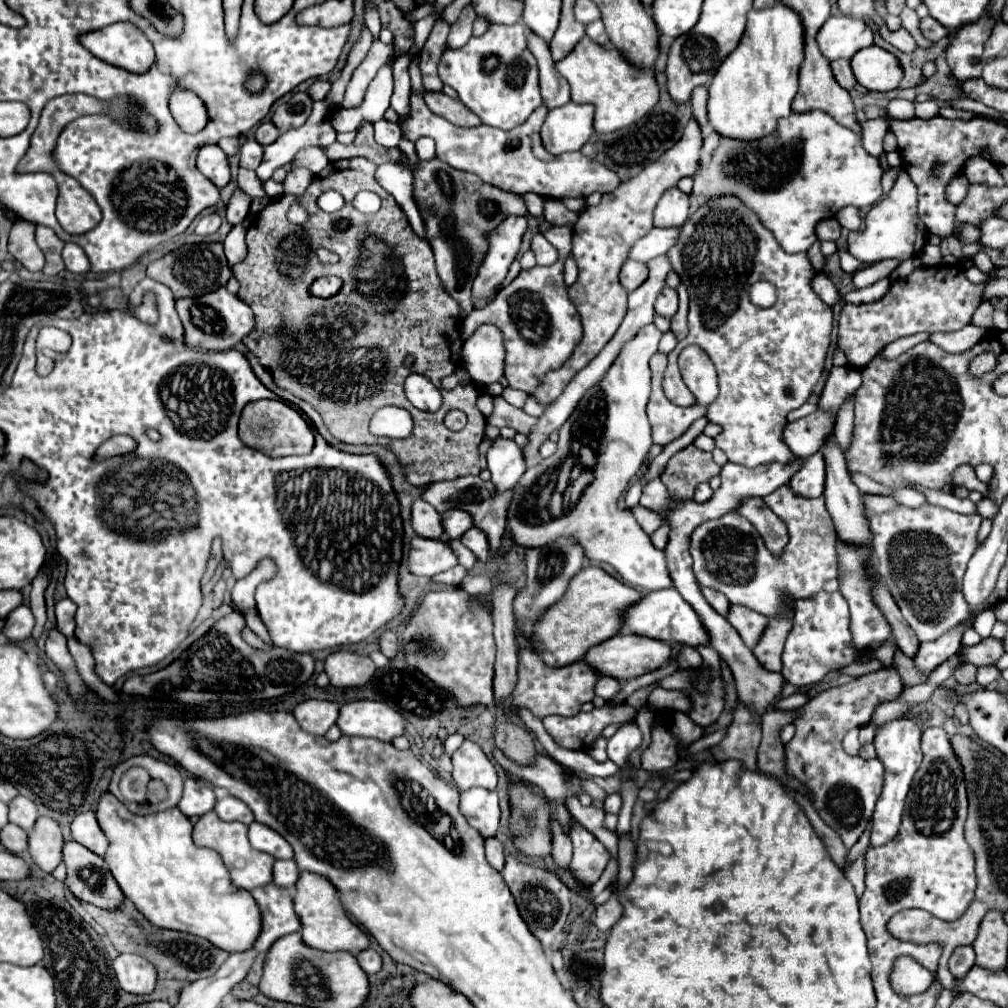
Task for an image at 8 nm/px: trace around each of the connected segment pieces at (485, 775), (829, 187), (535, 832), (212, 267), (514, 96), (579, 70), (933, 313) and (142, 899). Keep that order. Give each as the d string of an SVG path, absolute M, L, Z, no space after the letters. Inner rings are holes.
M466 739L460 749L454 751L452 765L452 779L460 791L466 791L470 787L484 787L490 791L496 789L496 769L476 743Z
M810 111L806 115L790 115L780 119L776 131L768 137L754 139L754 141L740 141L730 137L720 137L720 145L712 153L710 161L704 165L700 163L694 175L694 197L702 197L706 201L722 197L722 195L736 195L740 201L758 215L760 223L772 231L776 241L786 253L804 253L816 241L814 227L818 221L834 217L838 209L846 205L854 207L868 207L874 205L882 197L882 177L884 169L880 159L868 155L862 147L862 139L854 135L850 129L834 123L822 111ZM754 157L754 177L748 169L748 159Z
M518 783L512 791L510 791L510 803L512 803L512 811L510 811L510 829L514 835L514 843L516 847L534 859L542 859L542 855L548 855L552 851L552 831L550 831L550 819L556 817L562 827L568 831L568 821L570 821L570 813L566 811L564 805L552 805L546 803L544 799L540 799L538 795L534 795L532 789L528 789L526 785Z
M194 243L194 245L182 245L180 249L152 261L148 265L148 277L152 277L158 283L164 283L172 289L174 297L198 297L206 291L214 291L218 287L224 287L226 281L232 277L228 259L224 255L222 243Z
M524 23L510 27L492 25L482 37L470 39L462 49L446 51L440 61L440 79L450 85L460 101L480 117L484 125L514 129L542 105L538 87L538 65L526 43Z
M582 37L580 43L564 59L556 61L556 69L562 77L568 79L574 103L592 103L596 107L596 111L594 111L594 131L596 133L612 133L622 127L628 127L630 123L636 123L658 101L658 85L654 81L654 71L638 71L636 67L626 63L626 59L622 59L622 55L618 51L604 49L588 37Z
M936 265L914 269L908 277L892 283L886 297L868 305L846 303L838 317L838 347L854 367L864 367L880 349L898 337L918 331L958 331L972 321L974 311L982 303L986 283L966 279L960 265Z
M104 793L96 817L110 841L104 855L110 873L150 923L202 937L228 953L242 953L254 947L262 927L254 897L250 891L232 885L216 851L194 845L192 823L176 807L140 817L132 815L112 793ZM216 885L228 885L226 893L220 893Z

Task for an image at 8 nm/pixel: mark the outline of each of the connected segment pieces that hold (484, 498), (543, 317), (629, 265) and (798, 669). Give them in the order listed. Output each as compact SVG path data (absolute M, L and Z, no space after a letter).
M460 477L460 479L454 479L454 481L430 483L428 489L424 491L424 501L428 501L440 513L454 509L454 507L468 511L474 519L474 525L480 527L488 535L490 549L494 553L494 551L498 551L500 539L504 535L504 529L506 529L506 521L508 521L506 515L508 515L512 495L514 495L514 489L508 489L504 493L496 493L492 481L482 481L480 477Z
M553 226L543 232L544 237L557 249L559 258L550 267L522 269L520 275L498 291L496 299L484 307L474 309L462 321L462 337L468 339L482 323L492 323L504 333L506 341L506 369L504 377L512 389L532 393L542 383L544 375L552 369L560 369L576 345L582 341L582 323L574 303L568 297L564 283L564 261L571 252L572 227Z
M628 259L624 265L622 265L622 271L620 271L620 285L632 293L638 285L642 285L646 279L646 265L644 263L638 263L638 261L632 261Z
M838 591L834 593L818 593L814 599L806 599L798 603L798 611L794 615L794 627L784 645L782 653L782 675L788 683L796 687L812 685L824 679L826 673L834 671L838 663L850 663L850 655L854 655L854 647L850 647L850 611L846 599Z

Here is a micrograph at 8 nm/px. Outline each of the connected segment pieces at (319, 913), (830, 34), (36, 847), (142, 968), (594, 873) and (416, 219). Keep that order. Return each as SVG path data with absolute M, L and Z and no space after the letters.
M306 871L300 873L298 883L294 885L294 909L302 923L300 933L304 937L304 943L314 949L350 951L356 955L358 951L362 951L370 945L368 935L348 919L348 915L340 903L340 897L338 897L338 889L330 883L330 879L324 879L318 873L306 873Z
M830 17L818 31L818 45L828 61L850 59L856 51L874 43L870 27L862 19Z
M38 817L34 829L28 833L28 851L32 861L46 873L50 873L62 859L62 831L50 817Z
M118 955L114 961L114 973L118 985L132 995L152 993L156 983L156 971L146 963L146 959L138 959L138 955Z
M574 819L574 825L570 825L570 839L574 843L574 857L572 857L570 869L576 875L576 879L580 879L586 885L592 885L604 871L610 859L610 853L576 819Z
M396 163L378 165L374 177L376 177L378 185L382 189L386 189L396 199L396 203L404 209L416 235L424 237L424 223L422 223L422 217L418 215L418 207L412 199L412 173L408 171L408 167L402 167Z

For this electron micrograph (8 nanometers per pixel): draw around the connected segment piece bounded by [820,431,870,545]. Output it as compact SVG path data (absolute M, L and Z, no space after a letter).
M834 431L826 437L820 453L824 455L826 461L826 489L824 489L824 499L826 499L826 509L834 521L834 527L840 535L842 541L848 543L856 543L856 545L866 545L870 541L870 529L868 529L868 521L866 521L866 507L862 501L862 493L858 491L858 487L852 483L850 473L846 469L846 459L844 453L834 437Z

